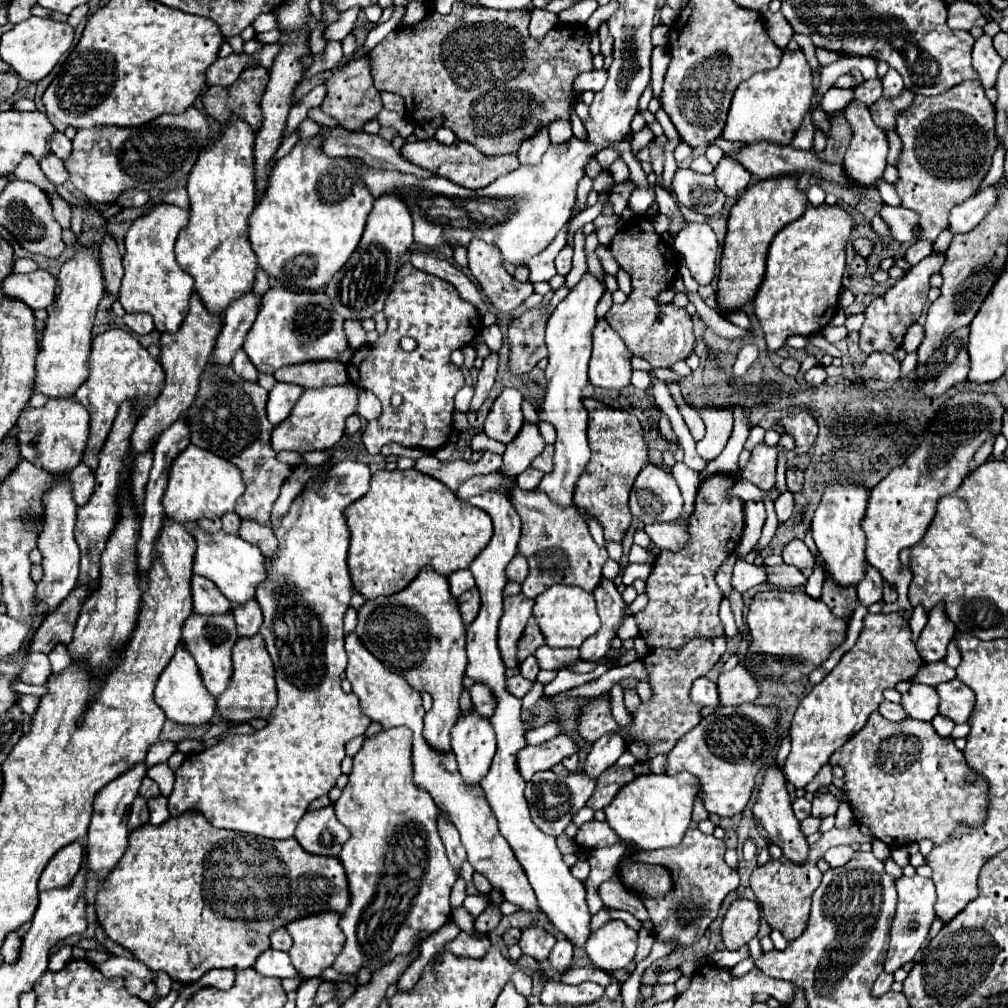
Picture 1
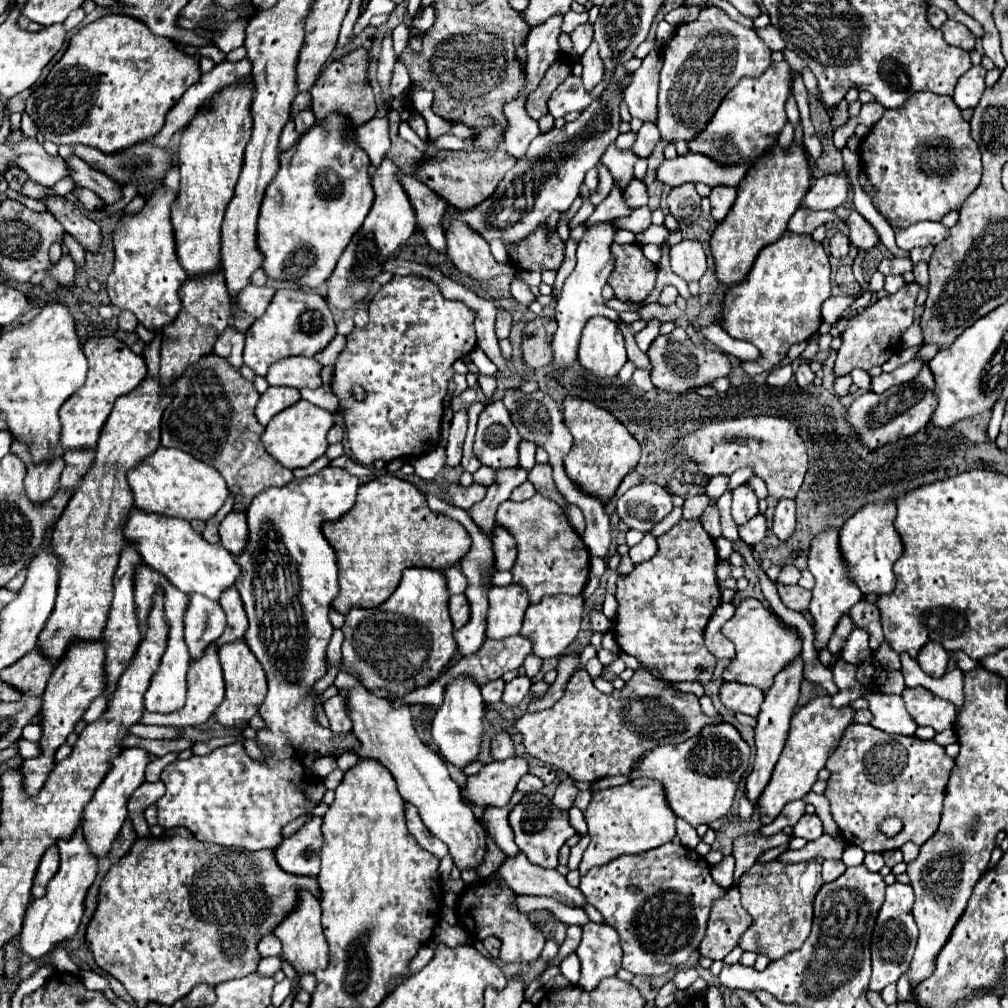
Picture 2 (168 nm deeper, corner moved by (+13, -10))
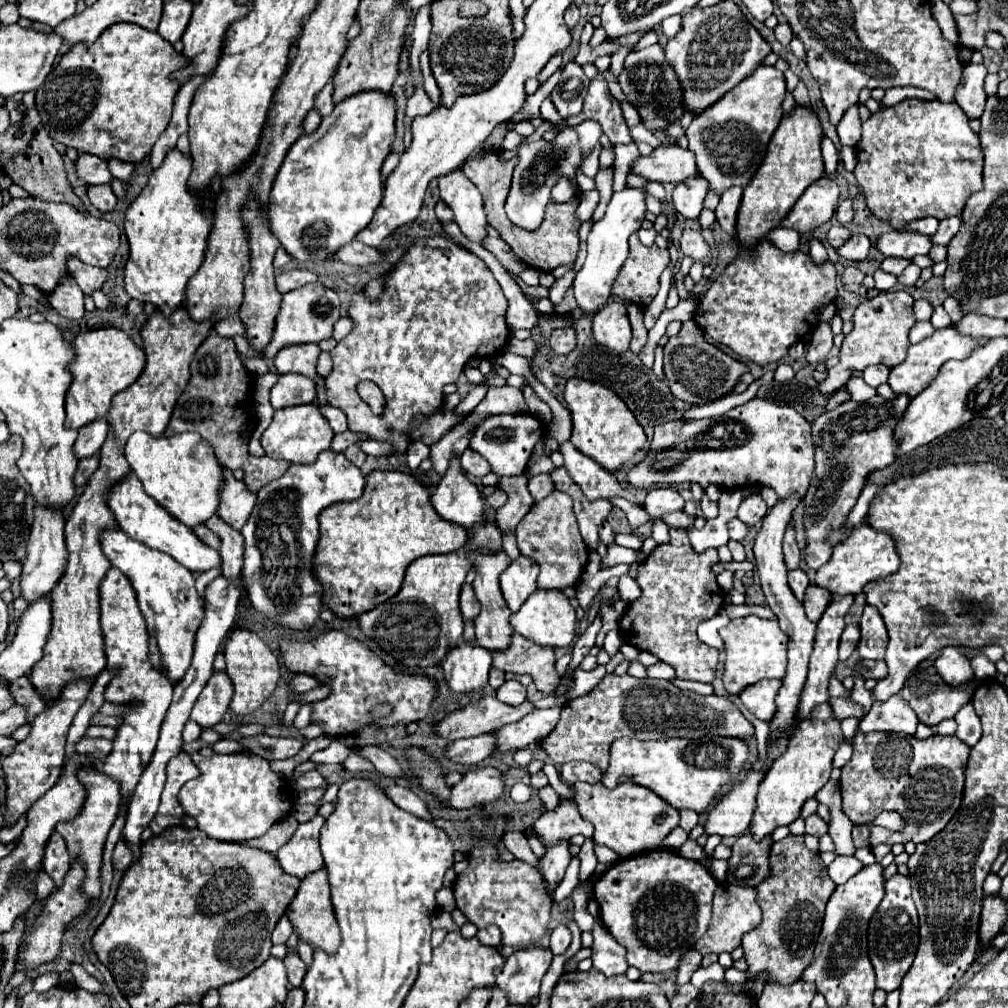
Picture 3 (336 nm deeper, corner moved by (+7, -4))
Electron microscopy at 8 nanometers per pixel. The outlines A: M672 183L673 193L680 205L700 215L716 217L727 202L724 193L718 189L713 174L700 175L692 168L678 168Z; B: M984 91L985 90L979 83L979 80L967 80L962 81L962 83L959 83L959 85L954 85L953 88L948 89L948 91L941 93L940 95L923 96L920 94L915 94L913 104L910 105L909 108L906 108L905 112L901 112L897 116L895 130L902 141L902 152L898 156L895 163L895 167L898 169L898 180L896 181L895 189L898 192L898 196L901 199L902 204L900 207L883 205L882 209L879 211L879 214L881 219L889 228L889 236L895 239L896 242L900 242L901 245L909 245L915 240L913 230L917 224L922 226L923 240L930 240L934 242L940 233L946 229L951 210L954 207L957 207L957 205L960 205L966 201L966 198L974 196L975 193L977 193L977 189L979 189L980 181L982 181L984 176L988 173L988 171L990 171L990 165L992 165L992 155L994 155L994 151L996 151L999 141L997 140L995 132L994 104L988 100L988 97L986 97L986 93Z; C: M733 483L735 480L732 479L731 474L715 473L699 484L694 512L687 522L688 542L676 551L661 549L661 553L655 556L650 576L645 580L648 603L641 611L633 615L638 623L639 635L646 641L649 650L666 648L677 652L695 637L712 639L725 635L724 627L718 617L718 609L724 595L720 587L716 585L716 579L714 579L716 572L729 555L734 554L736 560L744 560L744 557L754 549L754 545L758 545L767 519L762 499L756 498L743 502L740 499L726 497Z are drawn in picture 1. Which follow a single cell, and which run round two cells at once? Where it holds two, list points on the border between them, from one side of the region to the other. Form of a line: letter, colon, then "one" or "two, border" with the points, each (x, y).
A: one
B: two, border (901, 206), (913, 210), (917, 214), (919, 223)
C: two, border (745, 502), (741, 536), (738, 544), (732, 551), (733, 553)

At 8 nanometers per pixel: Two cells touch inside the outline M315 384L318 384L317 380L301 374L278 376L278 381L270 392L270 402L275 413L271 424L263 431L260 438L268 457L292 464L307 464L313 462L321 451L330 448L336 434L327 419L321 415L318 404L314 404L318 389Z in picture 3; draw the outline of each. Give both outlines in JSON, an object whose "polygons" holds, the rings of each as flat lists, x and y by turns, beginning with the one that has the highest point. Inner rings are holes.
{"polygons":[[[301,374,279,375,270,392,270,402,273,409,284,409,299,405,314,404,317,398,317,380]],[[309,404,275,410,260,442,268,457,292,464,307,464,313,462,321,451,330,448,334,435,329,422,321,415,318,404]]]}

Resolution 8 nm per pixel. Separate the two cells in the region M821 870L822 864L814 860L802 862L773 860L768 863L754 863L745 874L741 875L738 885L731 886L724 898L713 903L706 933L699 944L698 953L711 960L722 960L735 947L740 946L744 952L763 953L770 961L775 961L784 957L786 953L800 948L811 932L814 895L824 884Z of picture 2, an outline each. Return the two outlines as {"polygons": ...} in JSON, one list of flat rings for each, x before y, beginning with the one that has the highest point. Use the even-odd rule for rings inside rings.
{"polygons":[[[814,860,754,863,741,875,737,885,740,901,752,918,751,926,739,939,738,946,744,952,763,953,770,961,781,959,786,953,800,948,811,932,814,895,824,884,821,870,822,864]],[[737,885,724,898,713,903,706,933,698,953,711,960,722,960,738,947,739,939,751,926,752,918,740,901]]]}

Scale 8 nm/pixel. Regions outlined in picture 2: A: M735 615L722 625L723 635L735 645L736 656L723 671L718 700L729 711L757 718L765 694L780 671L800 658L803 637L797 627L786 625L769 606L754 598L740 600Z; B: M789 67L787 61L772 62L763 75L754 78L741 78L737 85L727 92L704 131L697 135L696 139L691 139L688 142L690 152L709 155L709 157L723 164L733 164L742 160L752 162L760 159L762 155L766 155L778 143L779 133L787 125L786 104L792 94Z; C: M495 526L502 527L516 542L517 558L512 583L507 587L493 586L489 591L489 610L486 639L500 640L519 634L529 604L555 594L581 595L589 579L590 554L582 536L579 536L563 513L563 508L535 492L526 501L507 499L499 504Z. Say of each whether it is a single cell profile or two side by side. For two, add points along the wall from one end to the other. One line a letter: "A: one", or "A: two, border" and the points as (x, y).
A: two, border (723, 681), (733, 680), (751, 684), (763, 692)
B: one
C: two, border (512, 583), (517, 584), (527, 595), (529, 603)

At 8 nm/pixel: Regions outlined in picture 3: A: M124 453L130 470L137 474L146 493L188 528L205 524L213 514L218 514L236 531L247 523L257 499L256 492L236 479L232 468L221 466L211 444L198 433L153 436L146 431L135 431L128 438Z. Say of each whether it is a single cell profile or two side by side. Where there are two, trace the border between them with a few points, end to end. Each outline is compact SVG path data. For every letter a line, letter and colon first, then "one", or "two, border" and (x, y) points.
A: two, border (222, 466), (221, 485), (218, 489), (219, 502), (217, 513)

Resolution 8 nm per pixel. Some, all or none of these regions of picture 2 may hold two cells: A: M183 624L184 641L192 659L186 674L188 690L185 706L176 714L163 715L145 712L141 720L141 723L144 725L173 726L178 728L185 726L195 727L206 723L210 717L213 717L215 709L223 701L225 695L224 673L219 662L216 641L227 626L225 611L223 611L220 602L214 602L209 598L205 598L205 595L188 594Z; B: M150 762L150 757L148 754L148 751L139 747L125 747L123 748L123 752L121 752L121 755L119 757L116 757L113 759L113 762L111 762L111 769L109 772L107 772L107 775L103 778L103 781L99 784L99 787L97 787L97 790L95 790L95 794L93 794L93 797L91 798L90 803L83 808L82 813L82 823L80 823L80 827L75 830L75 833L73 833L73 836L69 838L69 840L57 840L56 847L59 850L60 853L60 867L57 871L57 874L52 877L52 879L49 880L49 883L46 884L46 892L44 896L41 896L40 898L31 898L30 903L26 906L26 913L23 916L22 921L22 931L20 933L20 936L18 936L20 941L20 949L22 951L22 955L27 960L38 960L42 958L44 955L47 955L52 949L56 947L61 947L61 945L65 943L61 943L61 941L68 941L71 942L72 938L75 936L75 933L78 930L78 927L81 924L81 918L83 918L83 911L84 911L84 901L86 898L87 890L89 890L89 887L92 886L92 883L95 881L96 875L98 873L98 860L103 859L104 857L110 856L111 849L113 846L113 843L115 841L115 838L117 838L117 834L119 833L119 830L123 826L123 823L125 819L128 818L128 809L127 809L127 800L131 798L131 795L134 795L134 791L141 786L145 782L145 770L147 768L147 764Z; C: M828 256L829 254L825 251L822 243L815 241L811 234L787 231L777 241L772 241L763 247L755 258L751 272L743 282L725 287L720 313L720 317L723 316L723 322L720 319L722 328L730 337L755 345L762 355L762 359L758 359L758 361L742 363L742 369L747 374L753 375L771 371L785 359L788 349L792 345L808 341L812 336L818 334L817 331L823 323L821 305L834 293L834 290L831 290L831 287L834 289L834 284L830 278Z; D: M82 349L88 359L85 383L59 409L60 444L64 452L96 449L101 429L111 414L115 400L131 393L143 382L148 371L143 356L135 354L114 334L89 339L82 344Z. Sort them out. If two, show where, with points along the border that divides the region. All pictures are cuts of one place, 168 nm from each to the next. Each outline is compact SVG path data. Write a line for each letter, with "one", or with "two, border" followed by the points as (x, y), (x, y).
A: two, border (215, 642), (211, 642), (199, 656), (192, 660)
B: two, border (80, 826), (85, 844), (89, 852), (97, 860)
C: one
D: one

